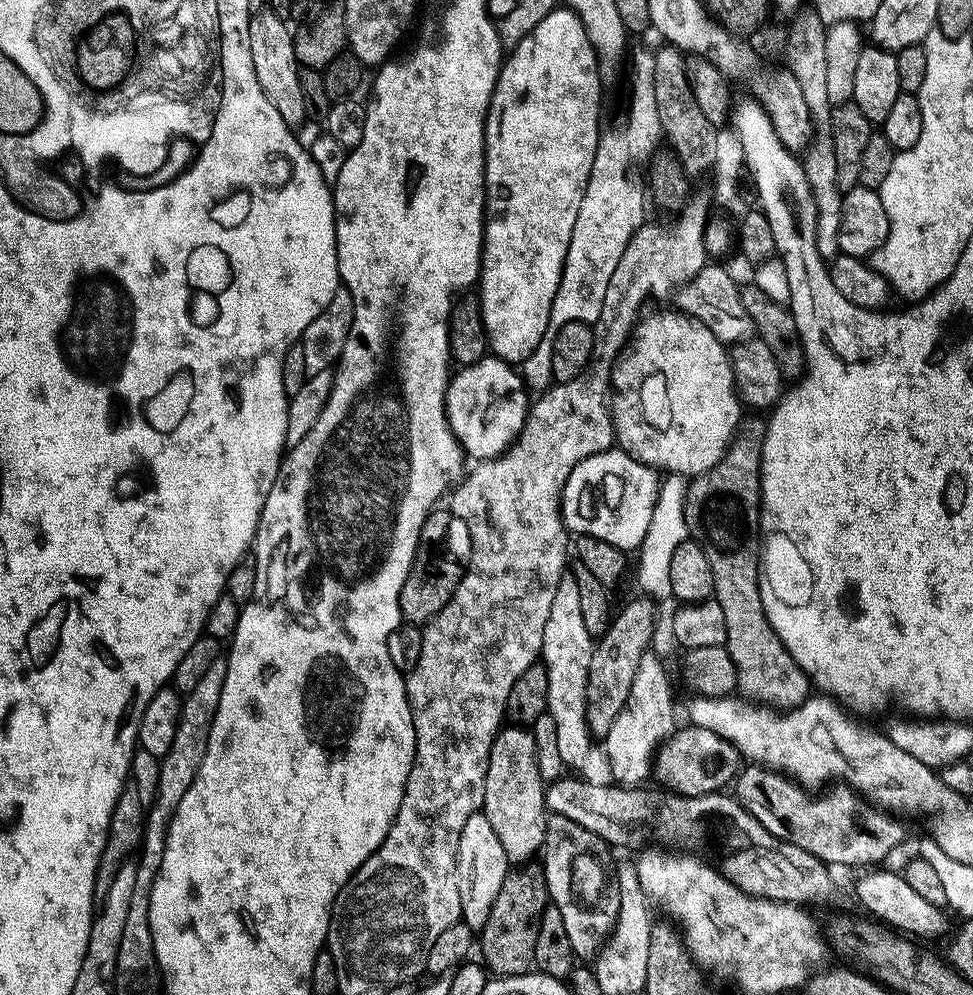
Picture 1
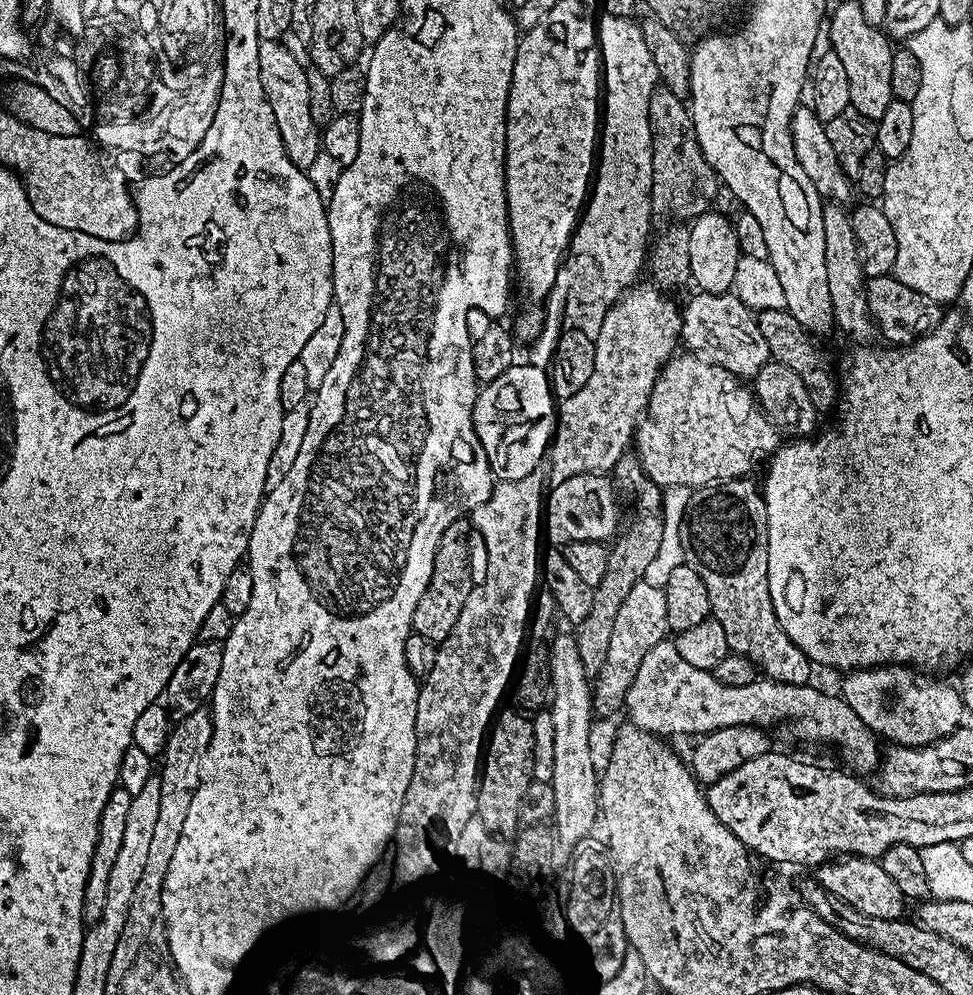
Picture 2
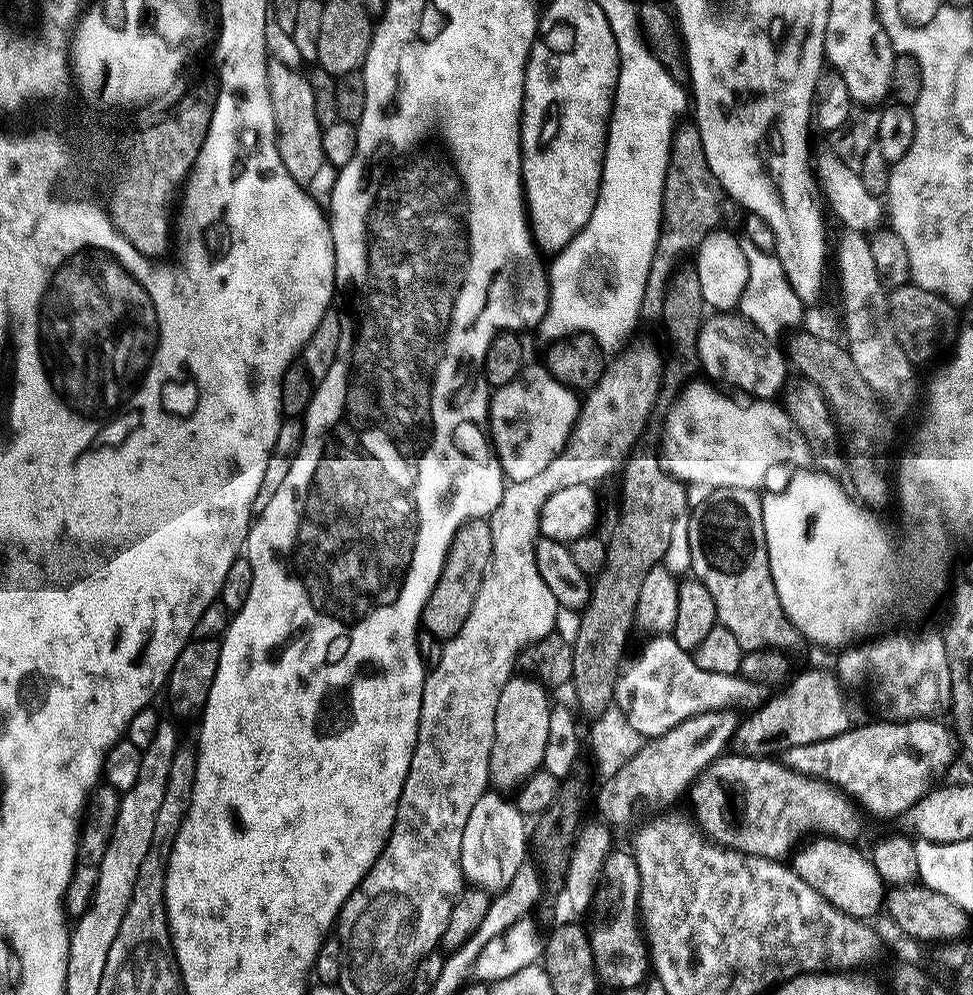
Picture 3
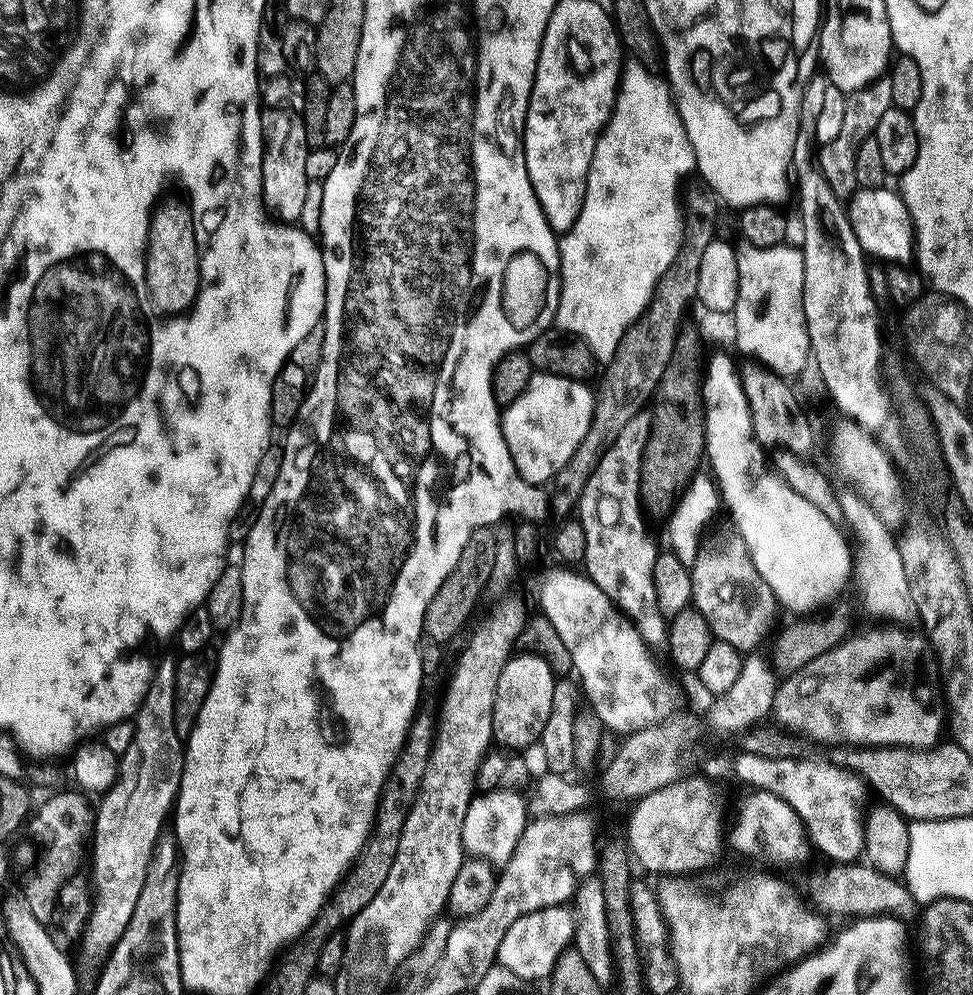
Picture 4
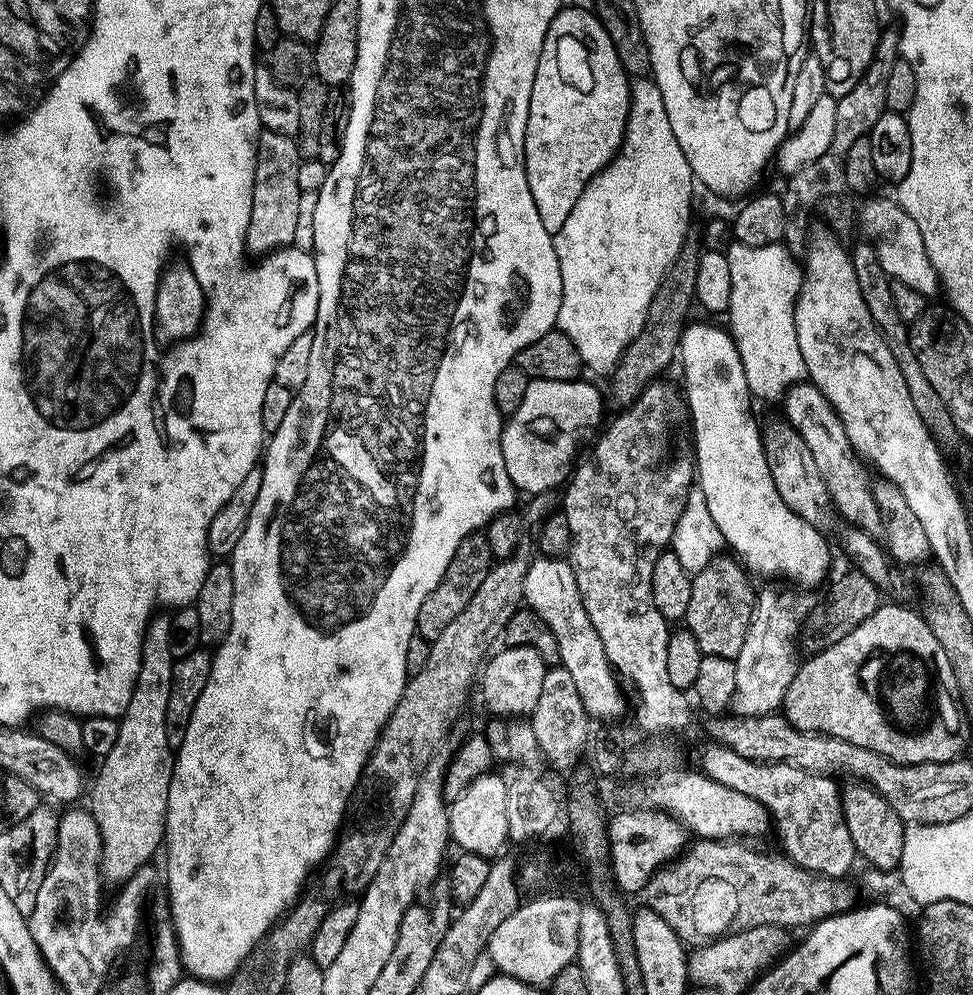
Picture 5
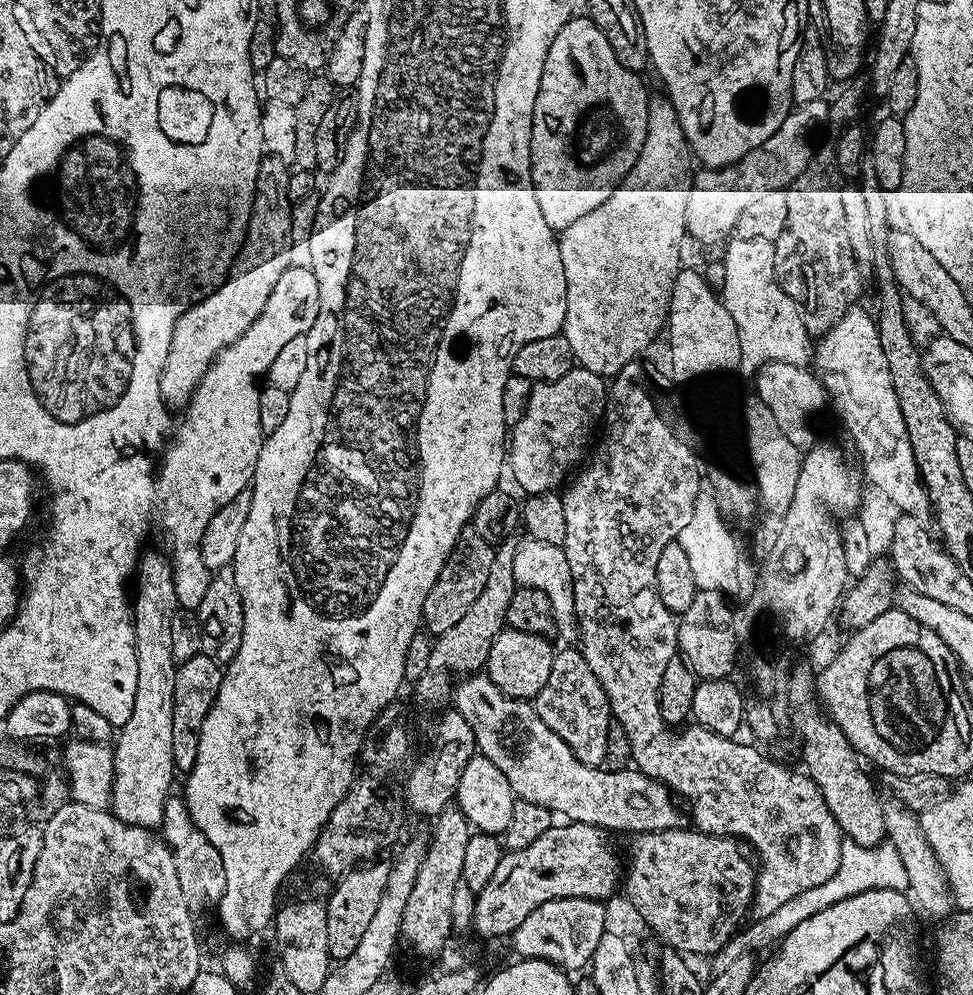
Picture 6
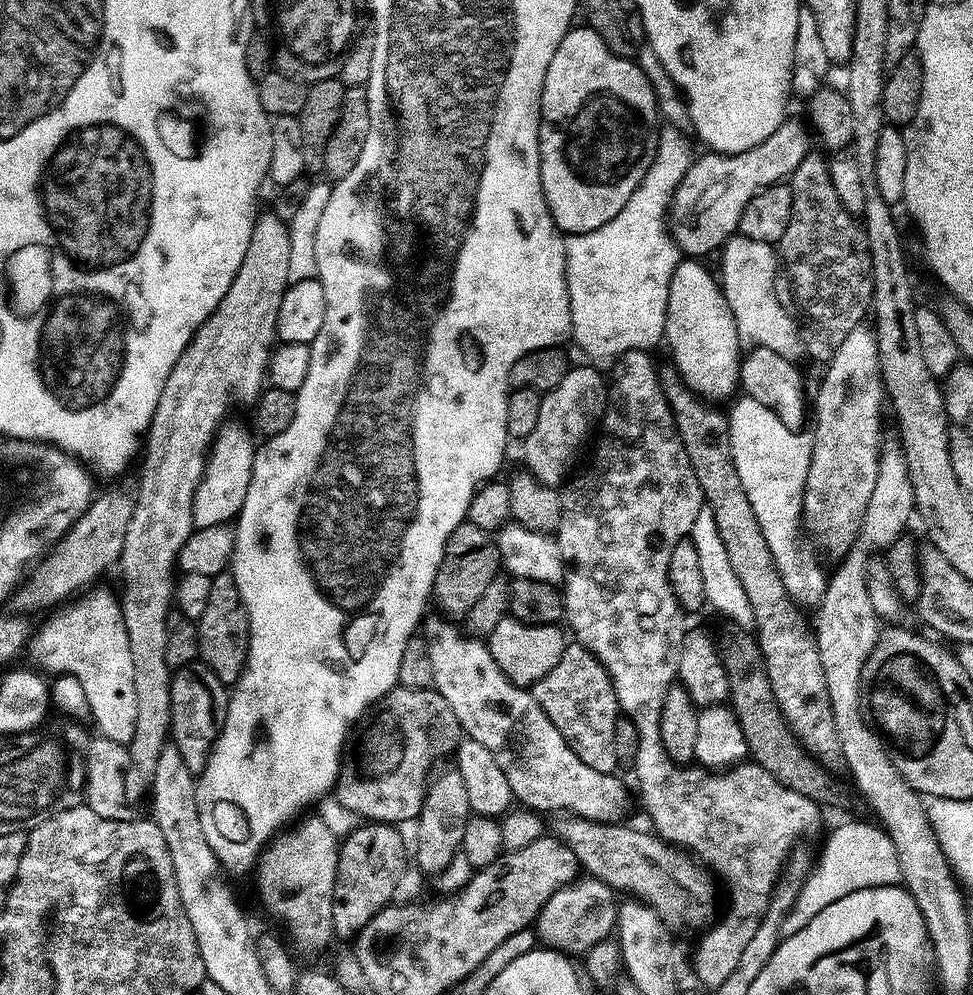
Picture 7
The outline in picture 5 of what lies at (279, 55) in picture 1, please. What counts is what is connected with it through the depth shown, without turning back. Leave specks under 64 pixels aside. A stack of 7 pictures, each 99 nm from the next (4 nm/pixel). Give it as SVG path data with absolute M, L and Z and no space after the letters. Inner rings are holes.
M261 131L256 141L256 181L252 191L252 217L248 223L246 248L249 253L267 254L293 243L297 229L301 190L298 170L300 145L291 135Z

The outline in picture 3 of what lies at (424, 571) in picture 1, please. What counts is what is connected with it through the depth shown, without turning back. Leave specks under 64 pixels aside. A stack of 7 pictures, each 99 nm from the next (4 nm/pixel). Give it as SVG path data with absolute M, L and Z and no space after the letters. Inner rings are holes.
M487 519L468 520L456 532L452 545L442 566L442 574L430 594L424 607L422 617L423 631L434 634L442 642L447 642L462 630L466 618L470 618L470 610L474 610L474 598L478 598L478 590L492 563L492 535Z

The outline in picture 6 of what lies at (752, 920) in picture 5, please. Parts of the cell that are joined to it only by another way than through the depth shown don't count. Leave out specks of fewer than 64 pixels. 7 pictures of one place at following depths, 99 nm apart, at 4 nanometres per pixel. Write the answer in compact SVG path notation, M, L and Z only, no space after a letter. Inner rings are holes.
M681 826L668 828L664 832L633 835L632 857L626 860L622 888L628 891L628 900L633 910L665 940L663 943L667 947L675 948L677 952L689 957L711 958L722 946L726 946L728 940L745 923L752 898L756 894L758 868L754 863L752 845L737 840L735 836L711 836L688 828Z

